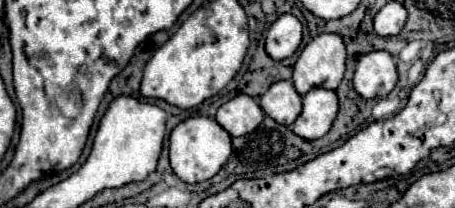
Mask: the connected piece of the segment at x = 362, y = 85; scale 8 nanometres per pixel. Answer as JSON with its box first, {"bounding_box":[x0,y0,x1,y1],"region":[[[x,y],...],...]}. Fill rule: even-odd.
{"bounding_box":[353,50,397,98],"region":[[[375,50],[359,58],[353,86],[363,98],[385,98],[397,84],[397,64],[387,50]]]}

